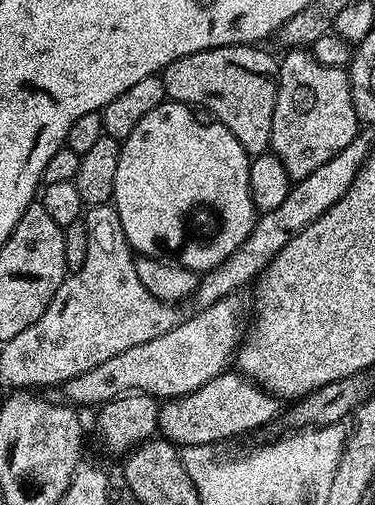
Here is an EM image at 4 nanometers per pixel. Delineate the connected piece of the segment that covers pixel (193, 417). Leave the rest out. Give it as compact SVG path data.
M257 385L255 392L249 392L249 402L235 402L233 418L229 418L229 422L219 422L219 418L211 418L211 402L195 402L195 392L191 392L185 394L182 398L170 398L160 403L157 411L157 429L160 437L168 438L170 442L181 448L186 446L212 447L213 442L225 442L228 438L237 438L240 434L247 433L248 430L255 430L259 426L265 425L276 416L277 405L279 405L277 395L270 394L268 390L259 392L259 386Z

